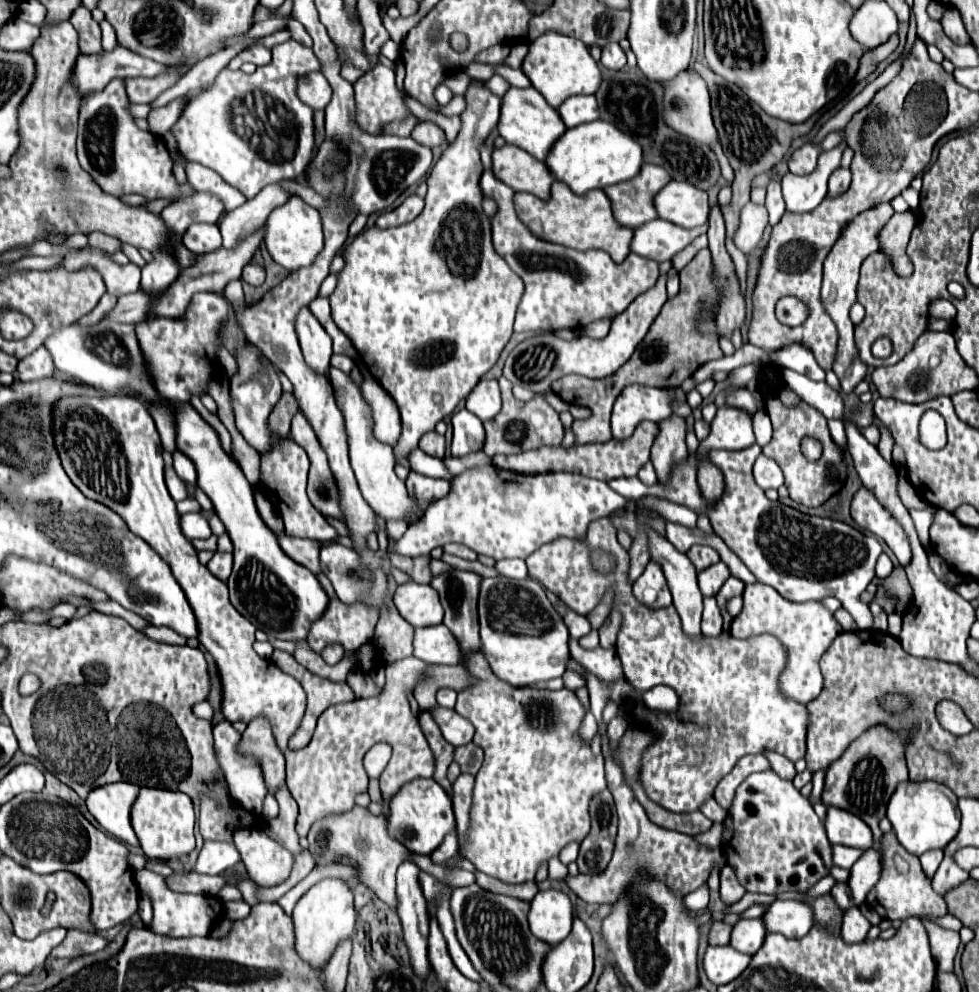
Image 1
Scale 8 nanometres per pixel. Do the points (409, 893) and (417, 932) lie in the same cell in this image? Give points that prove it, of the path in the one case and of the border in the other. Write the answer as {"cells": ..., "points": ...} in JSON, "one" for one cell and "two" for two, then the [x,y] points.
{"cells":"one","points":[[415,931]]}

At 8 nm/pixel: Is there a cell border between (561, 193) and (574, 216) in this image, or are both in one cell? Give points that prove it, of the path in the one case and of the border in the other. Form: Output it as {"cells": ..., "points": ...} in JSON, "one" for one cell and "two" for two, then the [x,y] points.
{"cells":"one","points":[[564,206]]}

